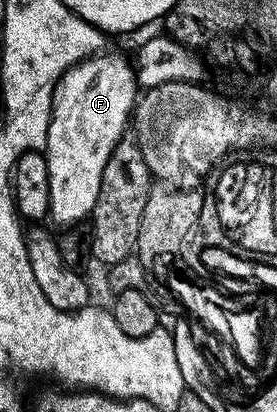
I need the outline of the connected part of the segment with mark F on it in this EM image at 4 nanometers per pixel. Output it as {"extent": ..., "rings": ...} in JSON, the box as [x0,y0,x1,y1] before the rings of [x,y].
{"extent":[43,52,139,226],"rings":[[[108,52],[90,56],[74,68],[68,68],[53,92],[53,117],[51,126],[47,126],[43,152],[51,182],[49,216],[60,226],[80,224],[92,217],[101,189],[103,166],[107,166],[107,158],[111,158],[115,146],[126,135],[139,99],[134,65]]]}

